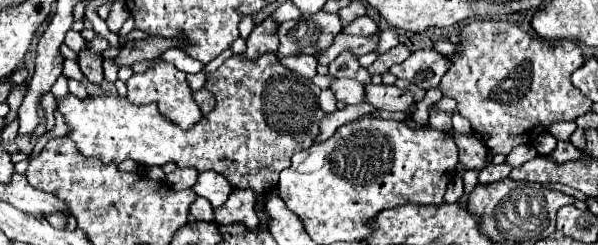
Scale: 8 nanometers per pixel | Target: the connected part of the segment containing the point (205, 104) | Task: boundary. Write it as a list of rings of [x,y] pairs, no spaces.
[[[207,89],[193,91],[193,99],[195,99],[195,103],[199,105],[199,109],[201,109],[203,115],[209,115],[209,113],[213,111],[213,107],[215,107],[215,97],[213,97]]]

